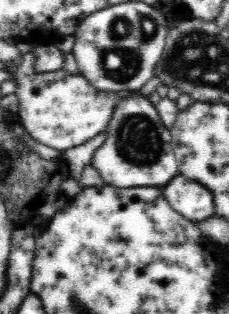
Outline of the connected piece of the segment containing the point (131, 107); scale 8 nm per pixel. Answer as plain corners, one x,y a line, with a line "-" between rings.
141,93
117,101
117,109
109,123
109,139
93,155
91,165
101,173
103,181
111,187
155,187
165,189
171,179
179,175
179,161
175,155
173,135
159,119
159,111
143,99

